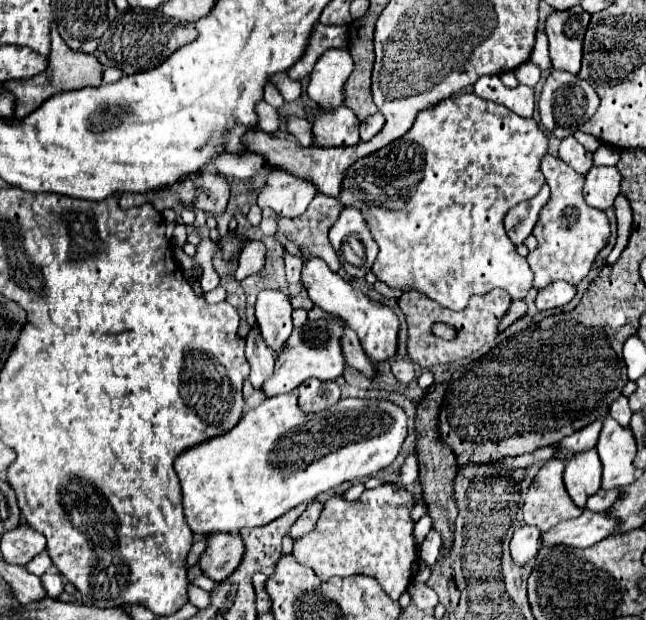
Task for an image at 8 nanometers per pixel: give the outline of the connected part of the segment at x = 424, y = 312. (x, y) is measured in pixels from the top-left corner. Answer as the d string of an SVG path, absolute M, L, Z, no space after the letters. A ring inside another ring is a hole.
M493 289L491 293L483 297L473 297L463 311L449 311L443 309L441 305L435 305L433 301L427 301L421 293L405 293L399 299L399 309L405 315L407 321L407 355L411 357L413 363L417 363L421 369L431 371L435 365L449 365L453 361L471 357L471 353L479 351L481 347L493 343L497 337L497 325L501 319L507 315L507 309L511 305L511 297L503 289ZM435 323L447 323L451 325L457 335L455 339L441 339L433 333Z

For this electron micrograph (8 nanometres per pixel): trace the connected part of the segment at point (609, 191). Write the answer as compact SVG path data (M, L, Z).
M591 167L591 171L585 175L585 189L583 189L587 205L601 211L613 207L613 201L619 195L621 179L623 177L617 167Z

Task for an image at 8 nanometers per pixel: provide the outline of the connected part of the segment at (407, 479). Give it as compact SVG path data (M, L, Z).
M411 455L411 457L407 457L405 465L401 467L401 477L399 477L399 481L401 481L401 485L405 485L405 487L413 487L413 483L415 483L417 479L419 479L419 467L417 467L415 455Z

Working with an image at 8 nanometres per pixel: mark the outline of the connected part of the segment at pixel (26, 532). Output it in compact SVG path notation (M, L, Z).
M23 521L1 535L1 555L7 563L27 565L41 551L45 551L45 537Z

